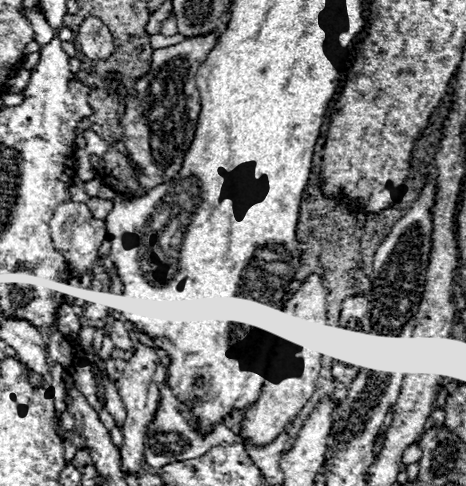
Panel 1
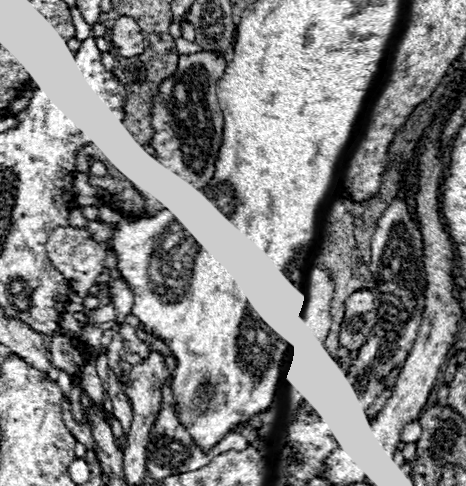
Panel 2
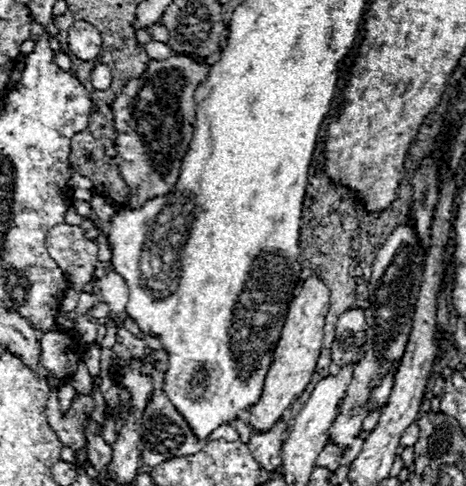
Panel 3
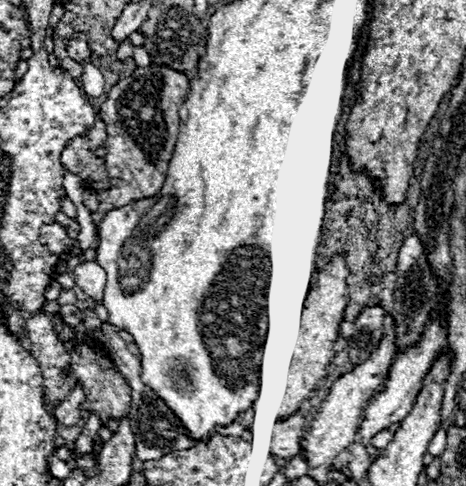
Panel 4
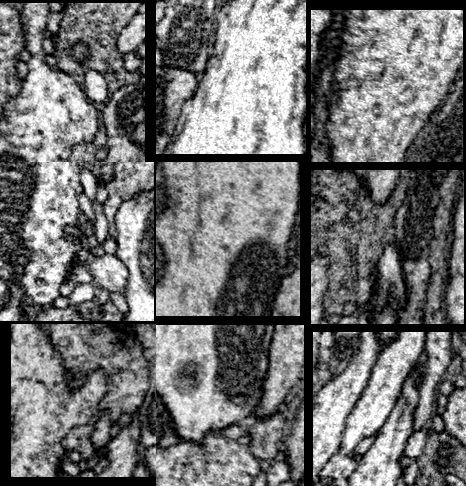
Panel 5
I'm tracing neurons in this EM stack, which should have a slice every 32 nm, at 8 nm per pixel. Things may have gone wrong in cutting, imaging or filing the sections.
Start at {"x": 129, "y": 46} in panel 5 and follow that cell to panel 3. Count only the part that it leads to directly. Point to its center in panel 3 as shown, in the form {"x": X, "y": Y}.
{"x": 149, "y": 12}

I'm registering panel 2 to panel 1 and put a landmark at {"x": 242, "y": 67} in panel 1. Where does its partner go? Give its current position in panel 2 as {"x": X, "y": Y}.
{"x": 254, "y": 87}

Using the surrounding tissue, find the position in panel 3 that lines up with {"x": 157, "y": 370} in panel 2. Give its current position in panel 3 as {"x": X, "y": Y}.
{"x": 151, "y": 362}

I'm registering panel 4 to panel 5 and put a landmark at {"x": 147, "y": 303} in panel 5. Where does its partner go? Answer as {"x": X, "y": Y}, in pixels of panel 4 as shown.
{"x": 120, "y": 304}

